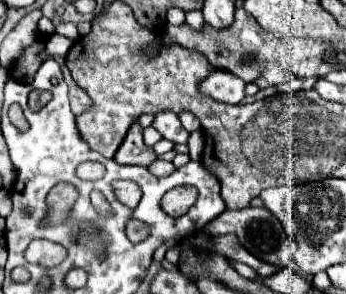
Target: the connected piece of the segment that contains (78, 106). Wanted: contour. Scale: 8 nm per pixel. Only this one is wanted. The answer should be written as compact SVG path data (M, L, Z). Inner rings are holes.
M55 56L55 60L61 64L61 68L63 68L63 76L65 76L65 82L69 87L69 100L71 100L71 110L75 112L75 114L81 114L81 112L85 112L89 106L91 106L91 98L87 96L87 92L85 90L81 90L75 82L73 82L73 78L69 70L67 70L67 66L65 66L65 58L59 58L59 56Z

